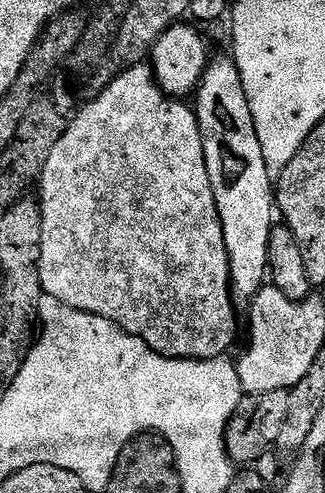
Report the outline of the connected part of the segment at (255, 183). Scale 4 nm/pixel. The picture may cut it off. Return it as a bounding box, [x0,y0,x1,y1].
[195,58,275,305]

